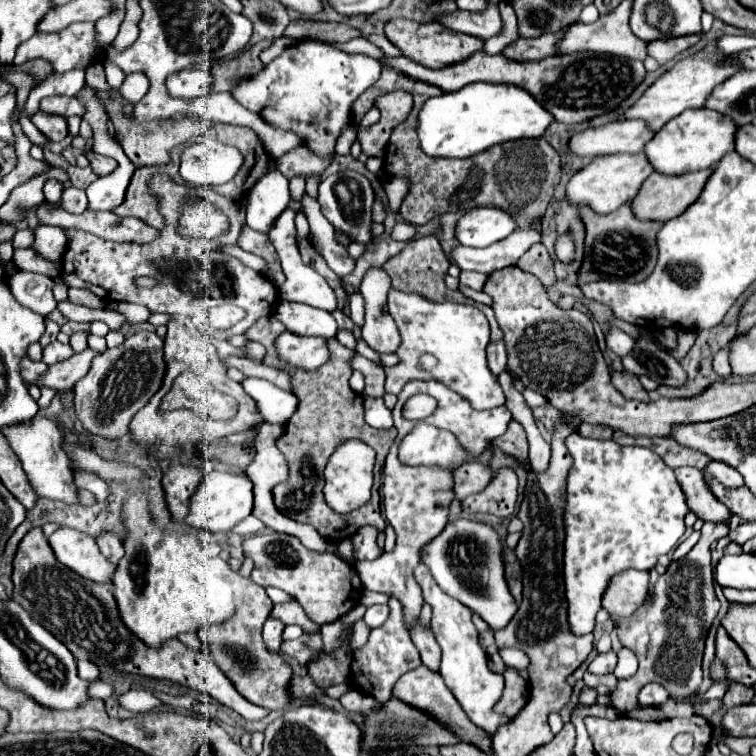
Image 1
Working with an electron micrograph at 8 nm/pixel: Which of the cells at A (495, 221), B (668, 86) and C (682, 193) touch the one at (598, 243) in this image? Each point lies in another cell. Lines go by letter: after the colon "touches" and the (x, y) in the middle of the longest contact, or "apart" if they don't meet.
A: apart
B: apart
C: touches (641, 219)

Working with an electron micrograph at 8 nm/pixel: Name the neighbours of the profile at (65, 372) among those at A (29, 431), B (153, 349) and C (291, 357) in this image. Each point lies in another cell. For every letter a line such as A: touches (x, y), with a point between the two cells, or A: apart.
A: apart
B: touches (87, 371)
C: apart

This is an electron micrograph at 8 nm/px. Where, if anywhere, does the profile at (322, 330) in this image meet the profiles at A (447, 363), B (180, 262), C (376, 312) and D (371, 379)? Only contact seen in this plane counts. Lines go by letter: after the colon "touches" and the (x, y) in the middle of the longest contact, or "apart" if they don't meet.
A: apart
B: touches (274, 306)
C: apart
D: apart

